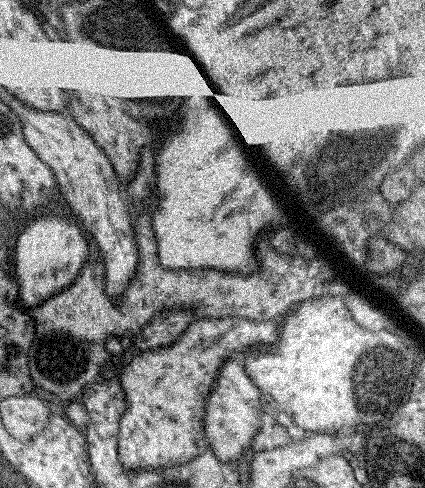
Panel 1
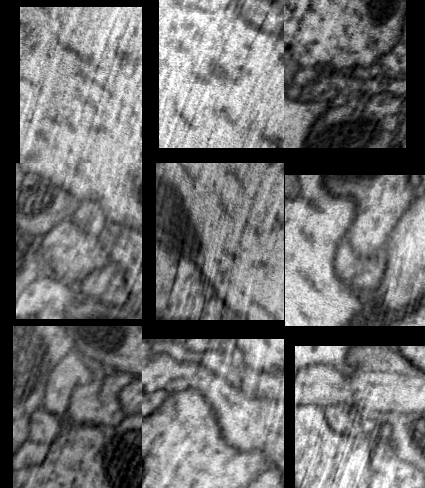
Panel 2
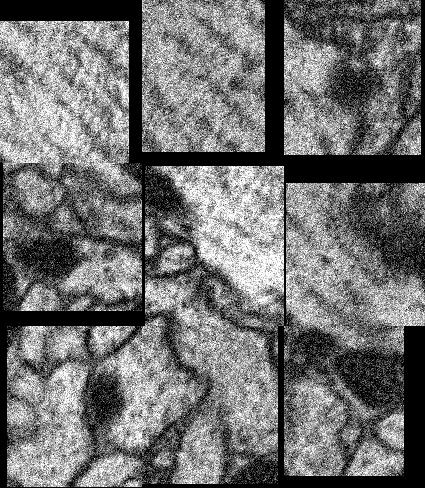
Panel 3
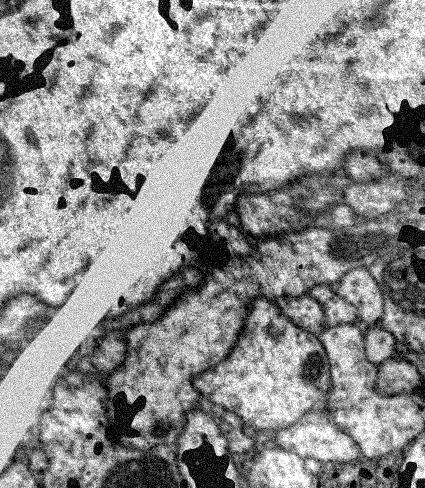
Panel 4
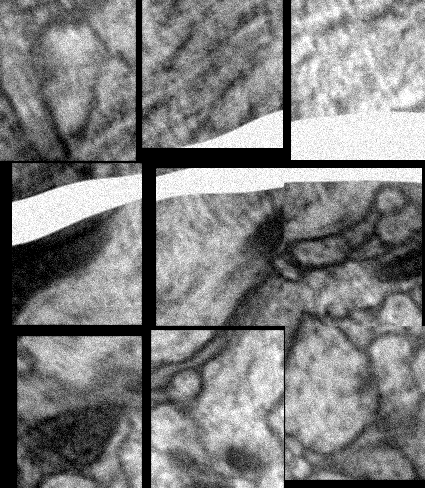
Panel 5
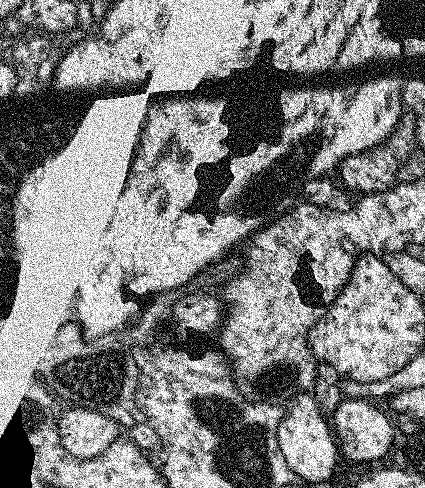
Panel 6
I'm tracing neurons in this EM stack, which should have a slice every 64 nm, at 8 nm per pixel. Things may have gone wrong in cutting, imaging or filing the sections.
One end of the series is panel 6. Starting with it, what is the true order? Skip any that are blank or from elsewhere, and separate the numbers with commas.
6, 5, 4, 3, 2, 1

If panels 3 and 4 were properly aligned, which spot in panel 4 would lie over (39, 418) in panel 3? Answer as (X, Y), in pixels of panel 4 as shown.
(380, 373)

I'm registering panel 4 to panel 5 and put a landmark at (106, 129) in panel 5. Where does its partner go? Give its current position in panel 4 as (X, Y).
(34, 104)

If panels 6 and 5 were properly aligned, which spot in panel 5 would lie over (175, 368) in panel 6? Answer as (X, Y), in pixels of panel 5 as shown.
(161, 422)

